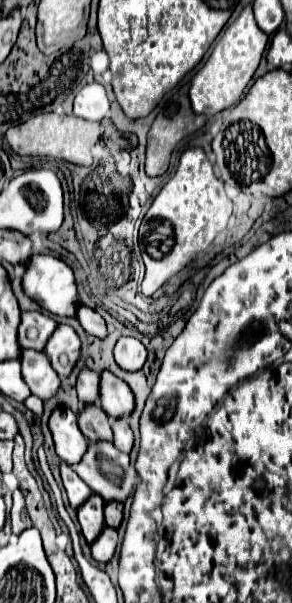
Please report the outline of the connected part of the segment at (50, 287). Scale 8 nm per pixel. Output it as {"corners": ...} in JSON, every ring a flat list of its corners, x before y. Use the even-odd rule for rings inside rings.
{"corners":[[34,254,24,274,24,292,56,316,76,318,80,298,72,268,54,256]]}

